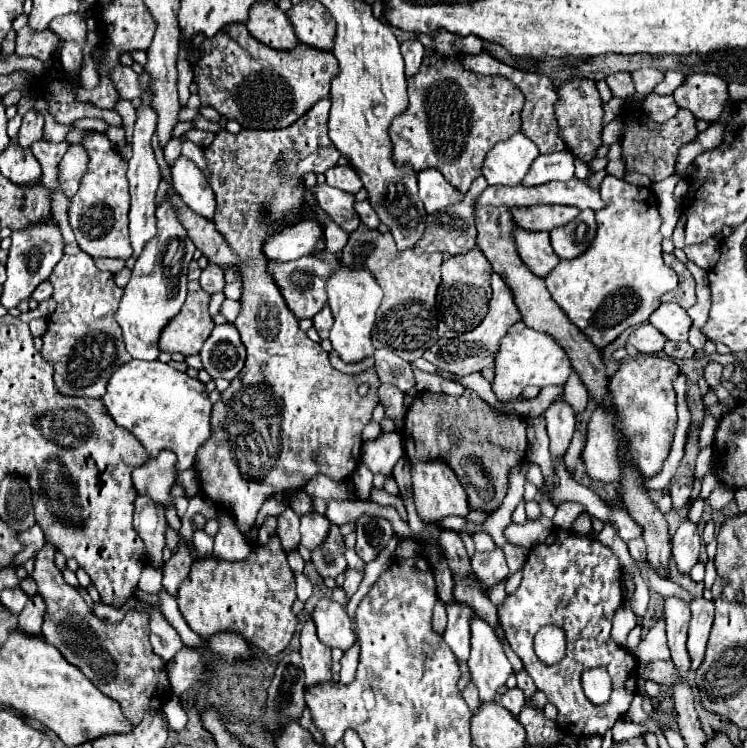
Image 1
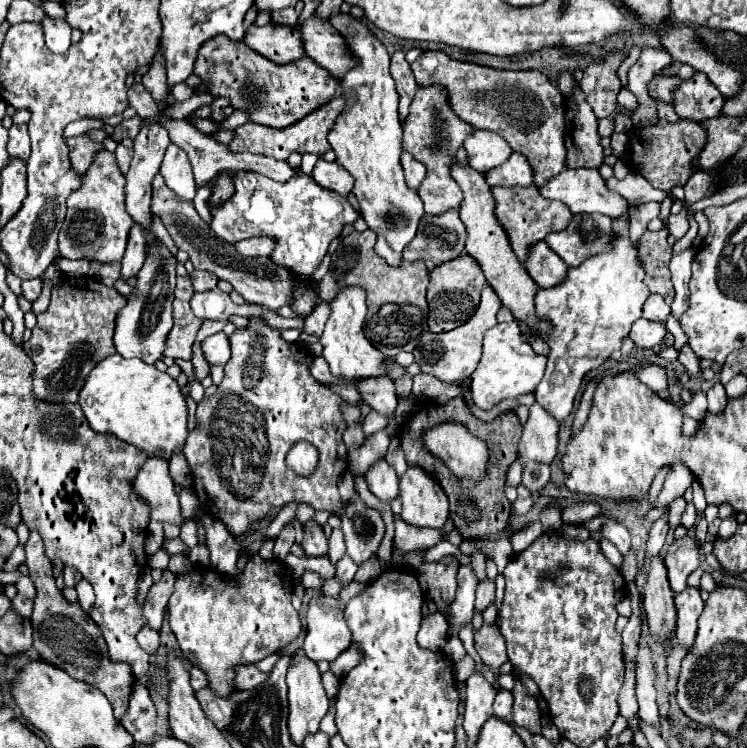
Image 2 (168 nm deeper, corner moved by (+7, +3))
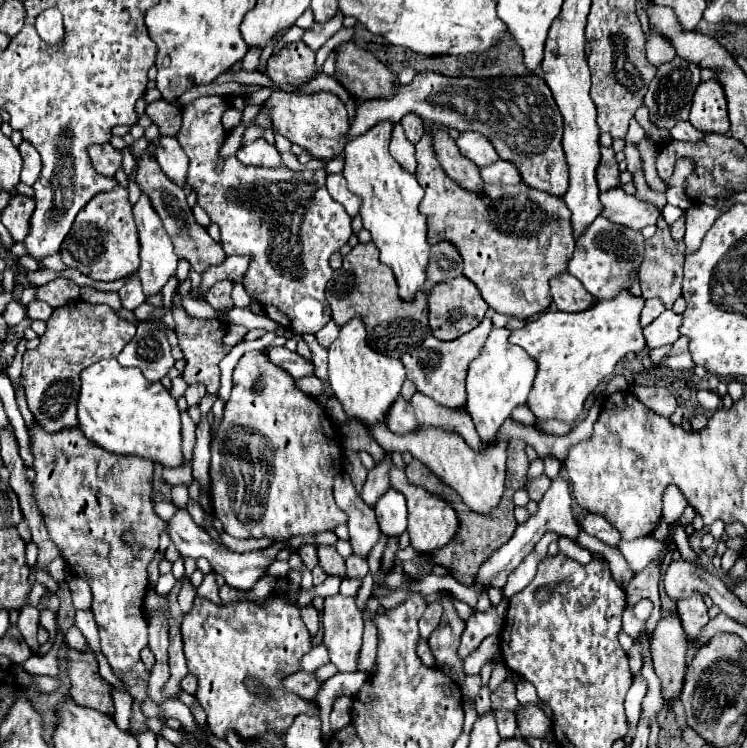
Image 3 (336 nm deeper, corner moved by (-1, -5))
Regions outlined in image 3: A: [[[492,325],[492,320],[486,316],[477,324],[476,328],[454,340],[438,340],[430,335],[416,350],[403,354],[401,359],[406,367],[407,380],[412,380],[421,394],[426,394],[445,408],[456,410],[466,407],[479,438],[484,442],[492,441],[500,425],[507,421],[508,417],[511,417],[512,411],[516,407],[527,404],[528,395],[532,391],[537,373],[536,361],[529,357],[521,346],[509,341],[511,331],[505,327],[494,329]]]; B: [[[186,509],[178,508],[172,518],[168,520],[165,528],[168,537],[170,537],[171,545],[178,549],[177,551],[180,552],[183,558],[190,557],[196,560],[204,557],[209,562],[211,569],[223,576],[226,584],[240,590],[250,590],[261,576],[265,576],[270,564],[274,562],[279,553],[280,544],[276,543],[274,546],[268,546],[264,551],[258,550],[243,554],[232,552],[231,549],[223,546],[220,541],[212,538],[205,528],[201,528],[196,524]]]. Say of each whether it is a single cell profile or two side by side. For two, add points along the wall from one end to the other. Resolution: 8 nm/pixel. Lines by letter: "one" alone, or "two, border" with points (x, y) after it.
A: two, border (493, 328), (485, 339), (479, 356), (468, 366), (465, 377), (465, 406)
B: one

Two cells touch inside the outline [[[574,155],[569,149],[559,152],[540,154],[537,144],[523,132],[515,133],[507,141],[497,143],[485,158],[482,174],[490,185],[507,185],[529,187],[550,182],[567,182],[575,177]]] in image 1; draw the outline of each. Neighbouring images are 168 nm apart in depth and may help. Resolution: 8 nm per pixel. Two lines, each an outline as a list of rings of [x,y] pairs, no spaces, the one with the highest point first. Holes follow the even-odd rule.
[[[523,132],[497,143],[485,158],[482,174],[490,185],[516,187],[523,184],[532,161],[540,154],[537,144]]]
[[[569,149],[539,154],[532,161],[529,173],[523,178],[523,185],[532,187],[550,182],[567,182],[575,177],[574,155]]]

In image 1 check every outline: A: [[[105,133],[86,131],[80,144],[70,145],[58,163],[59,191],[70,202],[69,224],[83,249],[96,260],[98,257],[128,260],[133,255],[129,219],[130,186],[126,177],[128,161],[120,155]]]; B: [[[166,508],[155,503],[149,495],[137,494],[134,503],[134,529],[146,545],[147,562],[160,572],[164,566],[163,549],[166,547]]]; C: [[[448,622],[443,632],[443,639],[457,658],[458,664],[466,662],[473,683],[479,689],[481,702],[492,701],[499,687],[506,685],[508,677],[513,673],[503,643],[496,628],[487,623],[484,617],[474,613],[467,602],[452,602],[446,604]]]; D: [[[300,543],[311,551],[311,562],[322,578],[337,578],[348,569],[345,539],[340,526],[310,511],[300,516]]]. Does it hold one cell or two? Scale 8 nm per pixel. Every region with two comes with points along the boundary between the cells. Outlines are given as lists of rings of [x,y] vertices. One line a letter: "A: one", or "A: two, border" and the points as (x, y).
A: two, border (79, 144), (88, 156), (88, 160), (78, 189), (71, 197), (71, 201)
B: one
C: two, border (474, 613), (469, 620), (469, 655), (466, 661)
D: two, border (331, 524), (323, 540), (311, 551)

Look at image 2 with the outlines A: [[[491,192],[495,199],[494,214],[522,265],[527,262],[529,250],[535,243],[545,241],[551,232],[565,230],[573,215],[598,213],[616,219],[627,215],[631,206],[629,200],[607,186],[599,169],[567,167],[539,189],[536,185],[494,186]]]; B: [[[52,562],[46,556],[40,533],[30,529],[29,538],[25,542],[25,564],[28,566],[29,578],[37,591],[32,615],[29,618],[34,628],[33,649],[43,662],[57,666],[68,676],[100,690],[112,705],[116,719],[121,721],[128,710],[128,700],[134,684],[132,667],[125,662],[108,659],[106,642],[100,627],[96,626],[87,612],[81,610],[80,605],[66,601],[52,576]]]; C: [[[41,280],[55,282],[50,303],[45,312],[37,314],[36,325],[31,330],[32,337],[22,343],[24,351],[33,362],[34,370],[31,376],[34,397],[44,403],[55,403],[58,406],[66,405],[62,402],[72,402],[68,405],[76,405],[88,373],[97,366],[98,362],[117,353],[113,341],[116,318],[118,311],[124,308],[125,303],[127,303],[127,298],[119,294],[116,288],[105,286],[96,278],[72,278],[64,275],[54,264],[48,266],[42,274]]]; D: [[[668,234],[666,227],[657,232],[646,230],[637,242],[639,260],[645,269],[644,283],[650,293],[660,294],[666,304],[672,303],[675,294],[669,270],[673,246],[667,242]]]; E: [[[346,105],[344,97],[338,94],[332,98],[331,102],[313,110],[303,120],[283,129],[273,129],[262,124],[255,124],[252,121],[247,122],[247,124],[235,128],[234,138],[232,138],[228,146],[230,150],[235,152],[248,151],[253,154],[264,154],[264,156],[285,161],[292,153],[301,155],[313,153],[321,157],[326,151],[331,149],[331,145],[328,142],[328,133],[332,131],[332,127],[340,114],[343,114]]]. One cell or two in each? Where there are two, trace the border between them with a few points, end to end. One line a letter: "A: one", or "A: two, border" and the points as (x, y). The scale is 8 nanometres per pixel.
A: two, border (539, 189), (549, 200), (560, 200), (572, 215)
B: one
C: one
D: one
E: one

